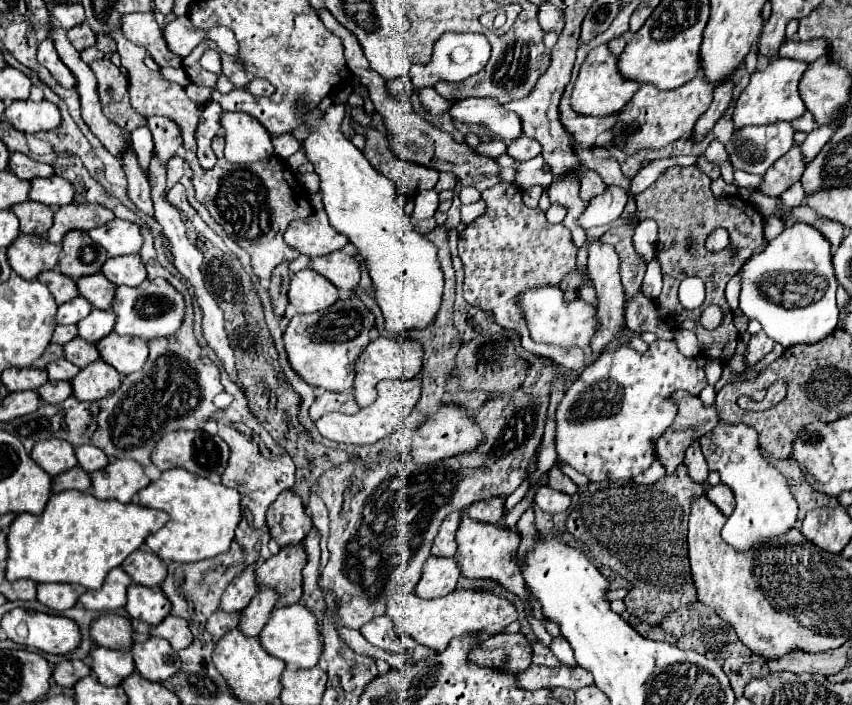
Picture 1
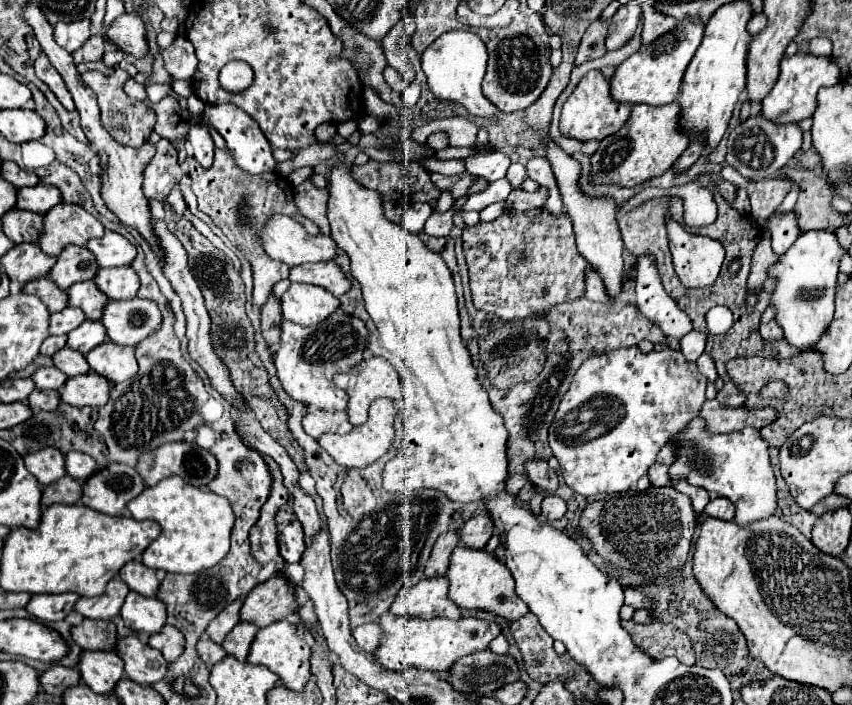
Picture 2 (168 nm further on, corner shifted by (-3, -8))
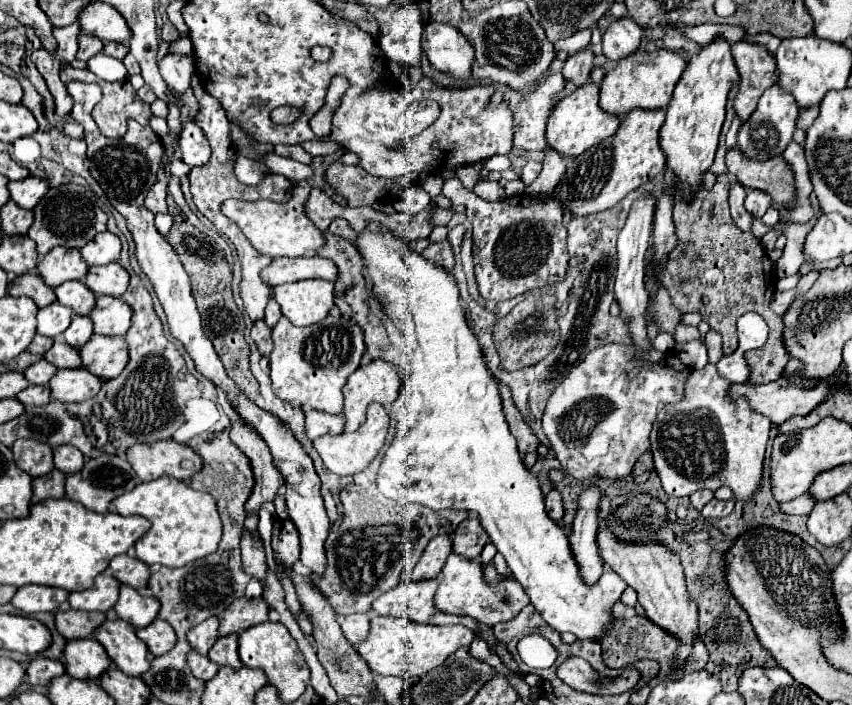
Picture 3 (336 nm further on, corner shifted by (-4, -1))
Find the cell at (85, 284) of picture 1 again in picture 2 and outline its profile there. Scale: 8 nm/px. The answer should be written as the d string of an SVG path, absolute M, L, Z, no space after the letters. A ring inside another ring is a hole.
M93 281L75 283L67 291L67 295L69 295L69 305L83 309L87 319L91 319L91 321L99 321L103 315L103 307L109 303L107 297L95 287Z

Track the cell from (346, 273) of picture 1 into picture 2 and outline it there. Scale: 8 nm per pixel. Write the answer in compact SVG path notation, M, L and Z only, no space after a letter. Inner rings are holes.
M323 261L323 263L307 263L291 269L289 279L293 283L311 283L325 287L335 297L345 295L351 289L351 281L347 275L343 275L343 269L335 261Z

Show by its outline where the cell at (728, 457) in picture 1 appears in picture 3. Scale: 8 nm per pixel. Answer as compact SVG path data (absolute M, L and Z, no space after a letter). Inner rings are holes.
M706 364L704 370L692 370L688 376L688 384L684 388L684 400L676 404L666 404L666 408L656 416L650 432L650 452L654 458L654 470L662 482L662 488L668 496L690 496L700 488L718 490L720 486L728 486L738 500L750 500L756 496L756 490L762 480L762 464L764 452L768 444L770 420L756 414L746 398L732 400L728 396L730 382L716 372L714 364Z

